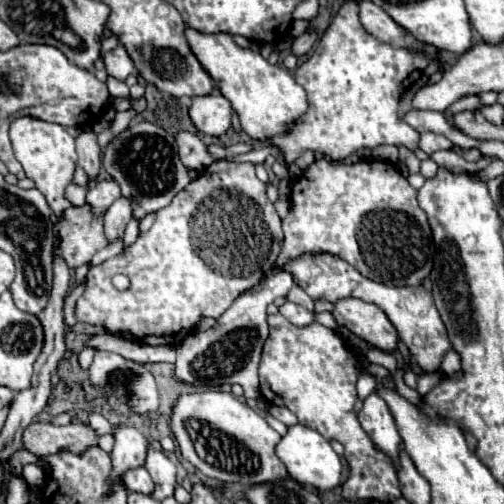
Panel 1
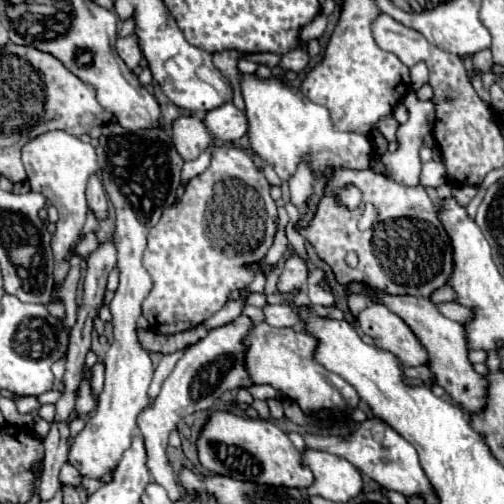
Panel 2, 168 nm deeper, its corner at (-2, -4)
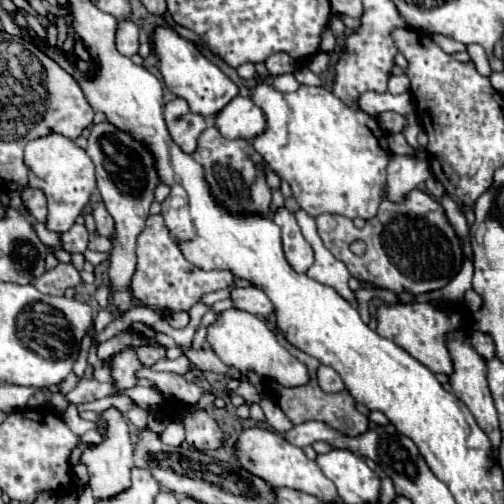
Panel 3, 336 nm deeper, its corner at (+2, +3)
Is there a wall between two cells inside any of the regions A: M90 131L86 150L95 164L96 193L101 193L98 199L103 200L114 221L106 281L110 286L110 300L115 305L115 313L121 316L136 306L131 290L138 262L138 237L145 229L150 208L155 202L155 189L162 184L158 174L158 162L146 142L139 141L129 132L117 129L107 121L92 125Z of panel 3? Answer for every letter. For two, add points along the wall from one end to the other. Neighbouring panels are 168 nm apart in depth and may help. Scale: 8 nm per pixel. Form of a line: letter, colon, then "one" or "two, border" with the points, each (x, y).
A: one

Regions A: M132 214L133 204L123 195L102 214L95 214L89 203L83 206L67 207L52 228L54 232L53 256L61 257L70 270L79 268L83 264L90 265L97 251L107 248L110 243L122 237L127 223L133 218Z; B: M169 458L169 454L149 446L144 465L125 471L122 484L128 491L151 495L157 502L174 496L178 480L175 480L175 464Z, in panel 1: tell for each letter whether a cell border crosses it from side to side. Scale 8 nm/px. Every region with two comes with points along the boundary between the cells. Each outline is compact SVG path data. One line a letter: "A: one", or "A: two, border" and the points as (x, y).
A: two, border (104, 213), (104, 235), (110, 242)
B: two, border (144, 465), (143, 467), (153, 482), (151, 494)

